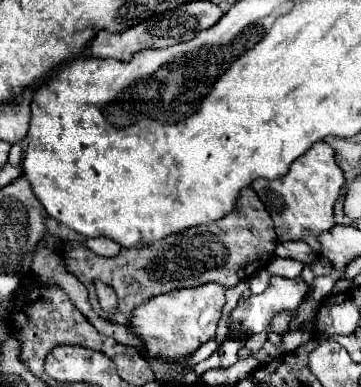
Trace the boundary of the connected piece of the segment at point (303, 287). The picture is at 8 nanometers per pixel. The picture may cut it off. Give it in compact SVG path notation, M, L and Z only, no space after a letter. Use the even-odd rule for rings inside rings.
M272 275L268 287L260 295L250 295L248 299L240 299L236 309L230 313L228 327L232 335L254 335L264 331L274 313L288 309L296 311L298 305L308 295L308 285L302 277L286 279Z

